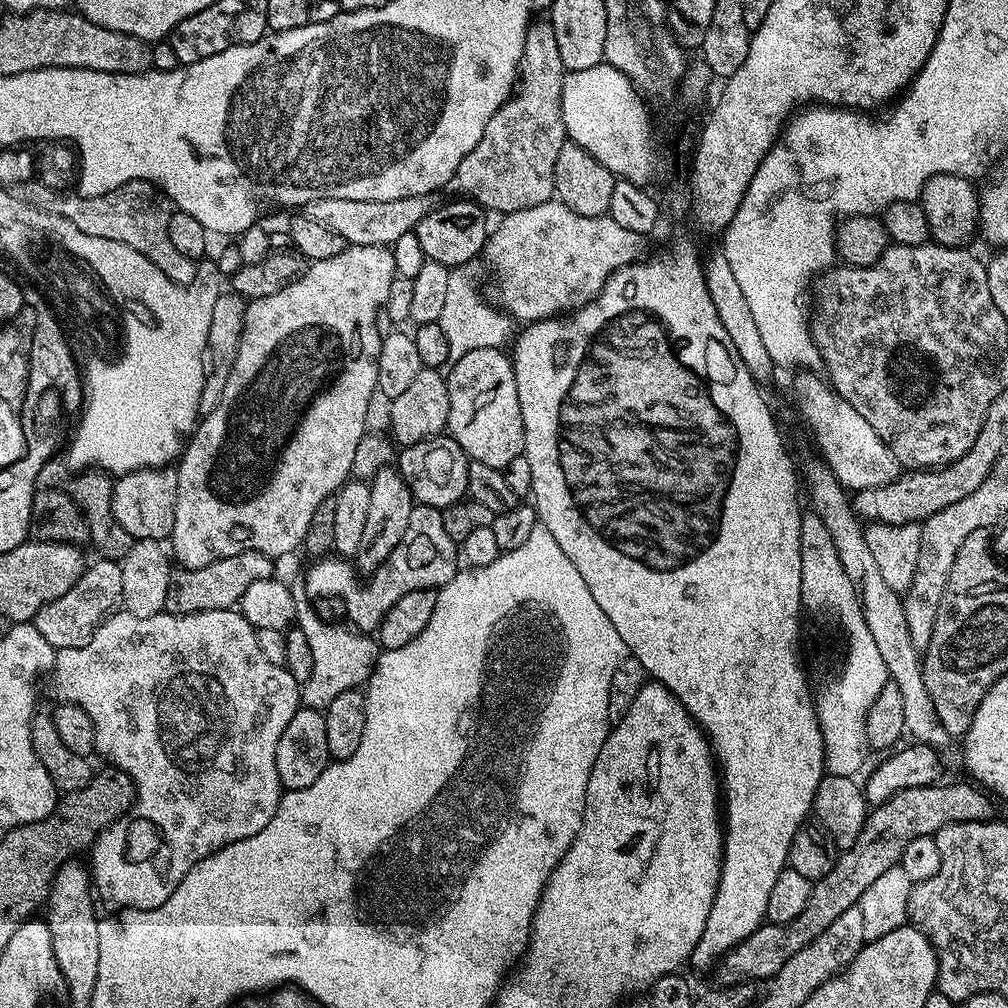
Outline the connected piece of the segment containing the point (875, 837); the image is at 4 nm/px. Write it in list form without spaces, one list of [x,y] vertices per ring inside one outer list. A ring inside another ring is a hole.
[[[937,782],[917,788],[907,788],[901,792],[895,792],[886,802],[875,805],[869,811],[866,822],[862,826],[862,834],[858,834],[854,846],[843,849],[837,855],[836,864],[830,870],[830,874],[826,874],[826,878],[813,883],[810,890],[810,899],[806,902],[806,910],[802,910],[802,914],[798,914],[798,918],[794,918],[794,922],[789,924],[769,924],[765,922],[761,924],[758,930],[754,930],[754,934],[750,934],[750,938],[738,942],[738,946],[734,946],[728,953],[721,956],[715,965],[715,983],[729,988],[735,984],[752,984],[757,982],[756,980],[761,980],[761,982],[771,980],[773,976],[778,974],[778,970],[782,970],[782,966],[787,960],[794,958],[794,954],[798,954],[798,950],[810,946],[810,942],[814,942],[814,938],[818,938],[818,934],[823,934],[826,931],[826,926],[830,926],[830,922],[835,922],[844,911],[857,907],[862,894],[866,894],[866,886],[872,885],[885,870],[897,867],[902,858],[902,850],[906,850],[906,846],[914,838],[935,836],[938,830],[942,830],[951,824],[991,820],[997,815],[996,808],[992,805],[993,797],[988,795],[981,787],[975,786],[973,783],[970,783],[971,785],[944,783]]]

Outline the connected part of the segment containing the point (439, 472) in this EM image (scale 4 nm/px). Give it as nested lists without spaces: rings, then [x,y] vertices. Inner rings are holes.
[[[441,434],[423,439],[399,451],[396,458],[397,471],[410,486],[413,499],[422,505],[441,510],[463,501],[468,493],[469,466],[471,461],[458,442],[451,436]]]

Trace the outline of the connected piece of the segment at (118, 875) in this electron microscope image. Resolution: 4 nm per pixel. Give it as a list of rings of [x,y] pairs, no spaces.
[[[223,608],[222,610],[206,610],[185,616],[176,616],[173,612],[161,611],[153,617],[136,618],[125,610],[117,610],[108,619],[97,626],[96,633],[90,642],[81,648],[61,648],[56,654],[56,666],[50,673],[52,692],[57,701],[65,704],[77,704],[86,710],[90,722],[94,724],[96,735],[96,752],[104,755],[111,767],[122,770],[136,783],[136,800],[132,809],[120,816],[108,827],[90,849],[92,864],[90,875],[94,892],[101,901],[113,904],[113,909],[137,908],[150,910],[162,906],[170,894],[186,878],[186,874],[202,858],[214,854],[222,846],[238,842],[242,838],[250,838],[274,818],[274,810],[278,810],[278,802],[282,795],[282,785],[278,778],[276,751],[278,738],[282,738],[282,730],[290,726],[290,718],[301,708],[301,685],[288,672],[287,668],[266,662],[262,649],[258,646],[256,629],[239,610]]]

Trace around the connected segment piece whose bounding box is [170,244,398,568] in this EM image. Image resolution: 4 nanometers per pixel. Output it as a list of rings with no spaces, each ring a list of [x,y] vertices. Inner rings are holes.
[[[349,244],[342,250],[342,254],[334,254],[334,258],[311,261],[302,275],[294,282],[282,286],[278,294],[269,294],[266,298],[247,301],[244,309],[242,338],[238,342],[238,354],[230,370],[230,378],[226,378],[222,398],[218,398],[218,406],[214,406],[214,410],[210,410],[197,423],[175,465],[178,490],[174,506],[174,530],[170,537],[170,552],[179,567],[210,566],[210,562],[230,558],[234,554],[243,552],[261,552],[267,556],[279,558],[303,545],[314,510],[327,496],[335,496],[352,476],[354,450],[358,450],[358,442],[362,442],[366,434],[367,428],[364,427],[368,424],[368,407],[372,404],[372,395],[375,397],[378,392],[376,387],[378,354],[382,334],[378,330],[376,319],[382,314],[383,306],[390,298],[390,286],[397,278],[396,253],[391,247]]]

